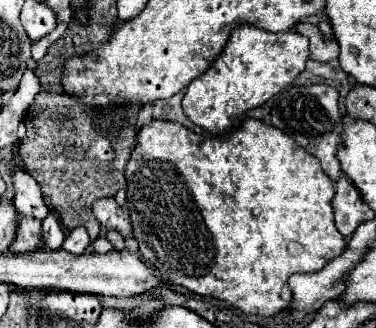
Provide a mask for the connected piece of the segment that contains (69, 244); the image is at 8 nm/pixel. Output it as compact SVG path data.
M78 226L78 228L70 230L70 234L66 236L66 240L64 240L62 248L64 248L66 252L70 252L70 254L84 254L88 244L90 244L90 238L88 238L86 228Z

